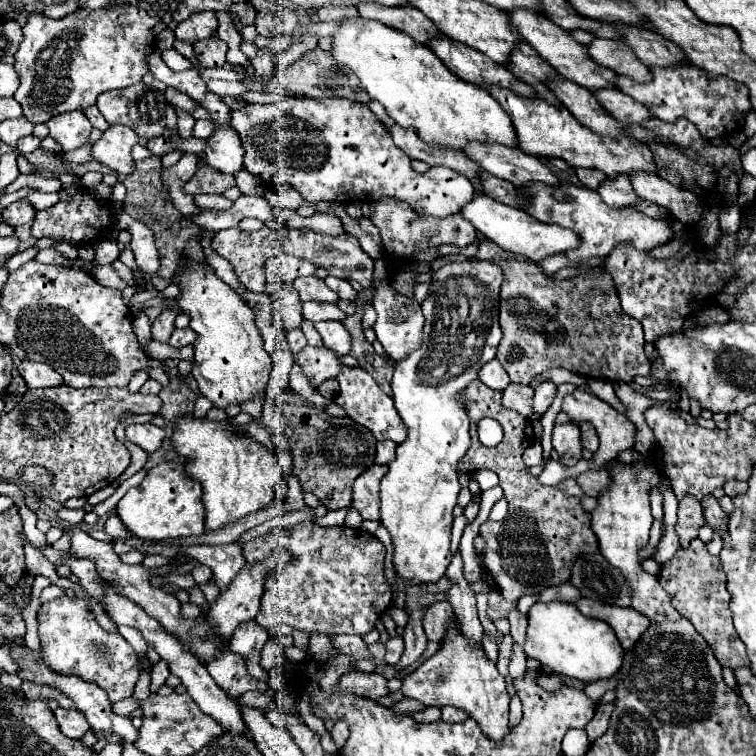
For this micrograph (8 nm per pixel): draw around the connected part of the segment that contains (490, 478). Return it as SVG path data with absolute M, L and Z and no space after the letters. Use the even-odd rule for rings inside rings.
M478 470L473 473L473 477L477 480L481 491L488 490L499 484L499 478L497 474L491 470Z

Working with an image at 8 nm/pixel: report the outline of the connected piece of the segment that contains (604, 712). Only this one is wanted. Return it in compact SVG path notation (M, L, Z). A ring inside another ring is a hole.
M597 704L597 710L595 710L593 720L585 726L585 732L589 736L589 742L593 742L601 734L605 734L607 724L609 724L609 718L611 718L611 712L613 712L613 704Z

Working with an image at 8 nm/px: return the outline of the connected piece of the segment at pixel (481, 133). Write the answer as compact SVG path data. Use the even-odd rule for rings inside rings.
M357 18L341 20L333 40L333 58L357 74L367 94L381 102L399 126L417 130L425 142L457 150L465 150L469 142L497 142L517 148L511 118L499 102L483 88L457 78L427 46L415 44L407 34L381 22Z

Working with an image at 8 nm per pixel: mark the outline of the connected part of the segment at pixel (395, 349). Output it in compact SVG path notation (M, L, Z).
M381 282L375 286L373 292L373 308L377 310L377 322L375 322L375 334L377 340L383 344L385 354L393 360L405 360L409 352L417 350L417 346L421 346L421 338L423 338L423 314L421 314L421 306L417 300L407 298L397 294L389 282Z

